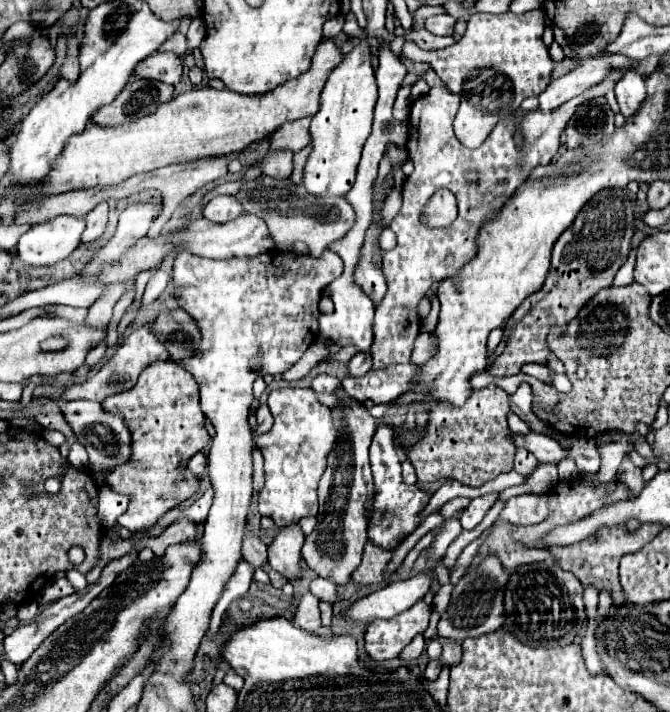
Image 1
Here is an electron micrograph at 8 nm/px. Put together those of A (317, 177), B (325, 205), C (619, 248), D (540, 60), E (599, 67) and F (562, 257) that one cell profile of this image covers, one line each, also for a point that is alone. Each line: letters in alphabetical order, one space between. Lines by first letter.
A
B
C F
D
E

